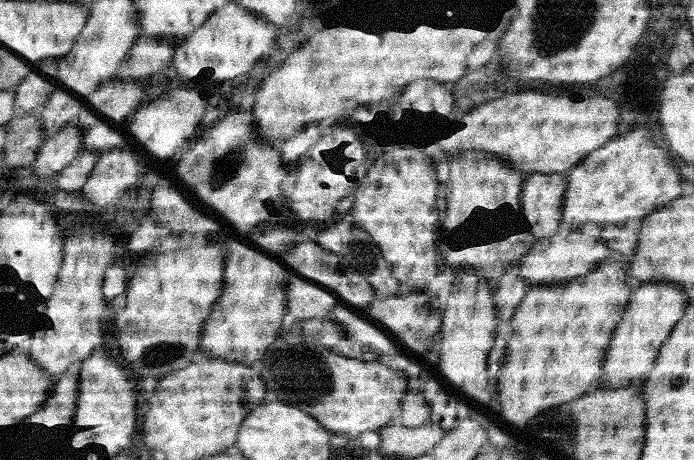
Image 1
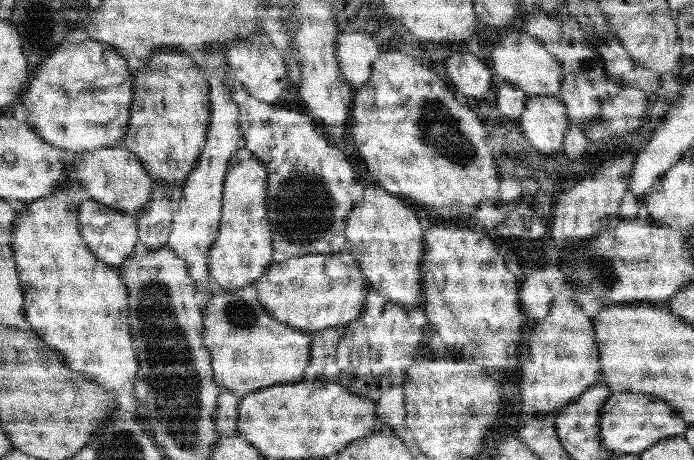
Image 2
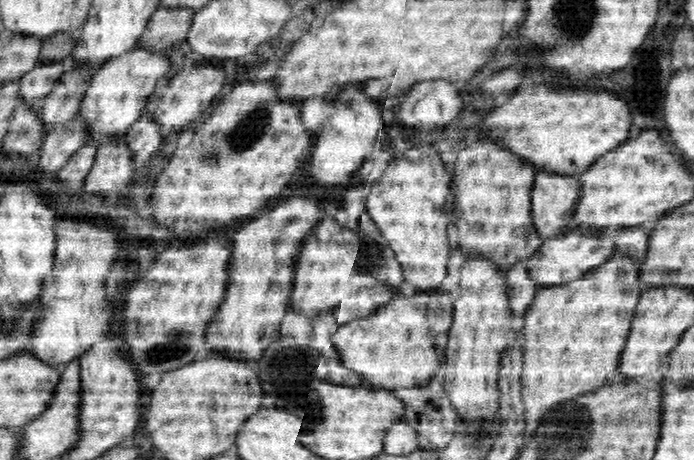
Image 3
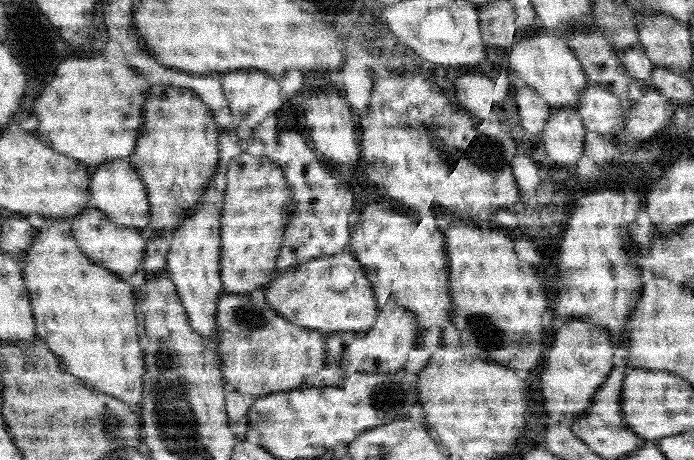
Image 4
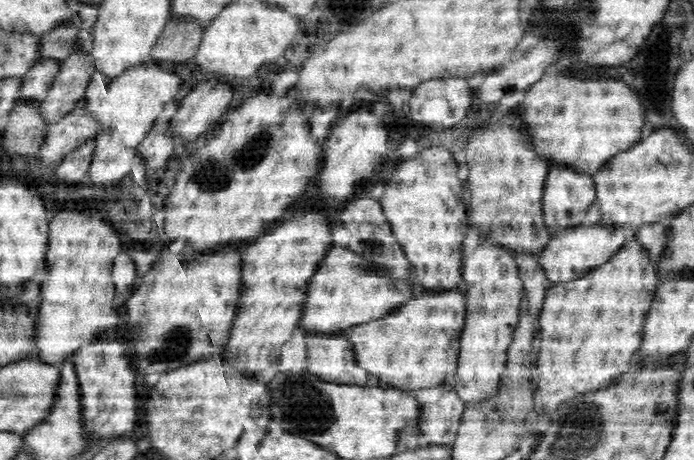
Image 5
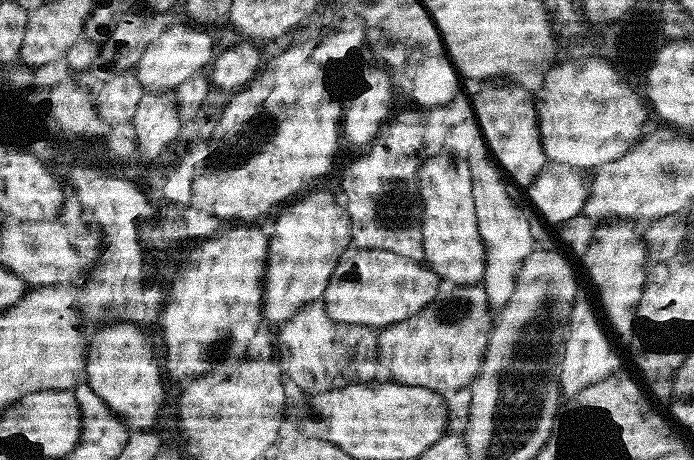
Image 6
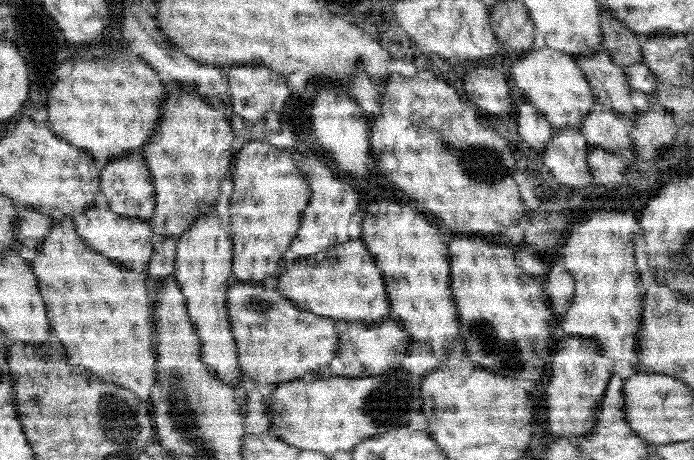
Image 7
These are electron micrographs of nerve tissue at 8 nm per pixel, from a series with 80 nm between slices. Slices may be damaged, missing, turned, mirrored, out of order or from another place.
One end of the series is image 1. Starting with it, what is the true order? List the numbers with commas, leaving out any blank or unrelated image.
1, 3, 5, 7, 4, 6, 2

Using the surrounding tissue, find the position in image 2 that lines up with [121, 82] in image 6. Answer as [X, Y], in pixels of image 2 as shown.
[586, 94]

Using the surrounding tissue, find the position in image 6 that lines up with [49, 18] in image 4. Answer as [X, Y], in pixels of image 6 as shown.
[619, 25]

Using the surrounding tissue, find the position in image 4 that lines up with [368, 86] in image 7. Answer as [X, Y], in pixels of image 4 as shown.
[363, 95]

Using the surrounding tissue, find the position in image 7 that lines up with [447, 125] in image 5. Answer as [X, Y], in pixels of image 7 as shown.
[251, 115]

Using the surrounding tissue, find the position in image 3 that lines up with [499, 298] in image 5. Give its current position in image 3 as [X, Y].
[492, 300]

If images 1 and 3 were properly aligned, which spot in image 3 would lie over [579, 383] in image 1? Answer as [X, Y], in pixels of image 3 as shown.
[588, 381]

